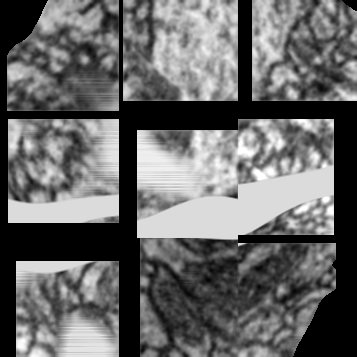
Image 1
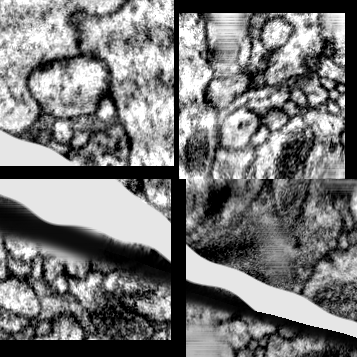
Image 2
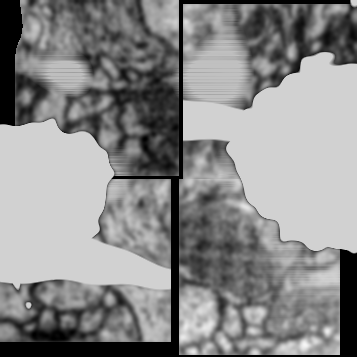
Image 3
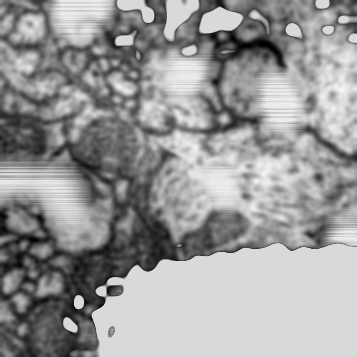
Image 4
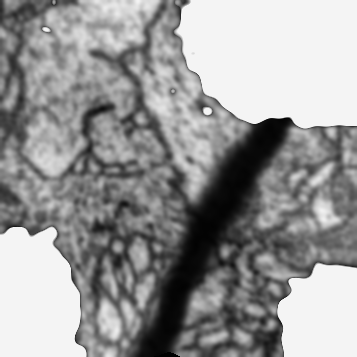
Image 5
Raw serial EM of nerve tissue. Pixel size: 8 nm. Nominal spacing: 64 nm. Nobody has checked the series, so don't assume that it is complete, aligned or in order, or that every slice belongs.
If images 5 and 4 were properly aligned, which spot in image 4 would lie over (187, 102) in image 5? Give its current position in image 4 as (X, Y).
(234, 158)

